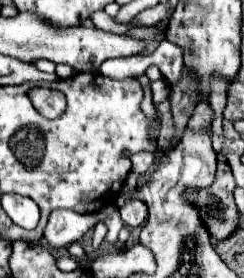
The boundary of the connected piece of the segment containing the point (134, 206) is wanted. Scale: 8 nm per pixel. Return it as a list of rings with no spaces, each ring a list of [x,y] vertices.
[[[128,184],[122,188],[122,194],[126,196],[126,204],[120,208],[120,218],[124,220],[124,224],[128,226],[140,226],[144,222],[144,218],[148,216],[148,208],[144,202],[140,202],[134,194],[136,188],[130,188]]]

